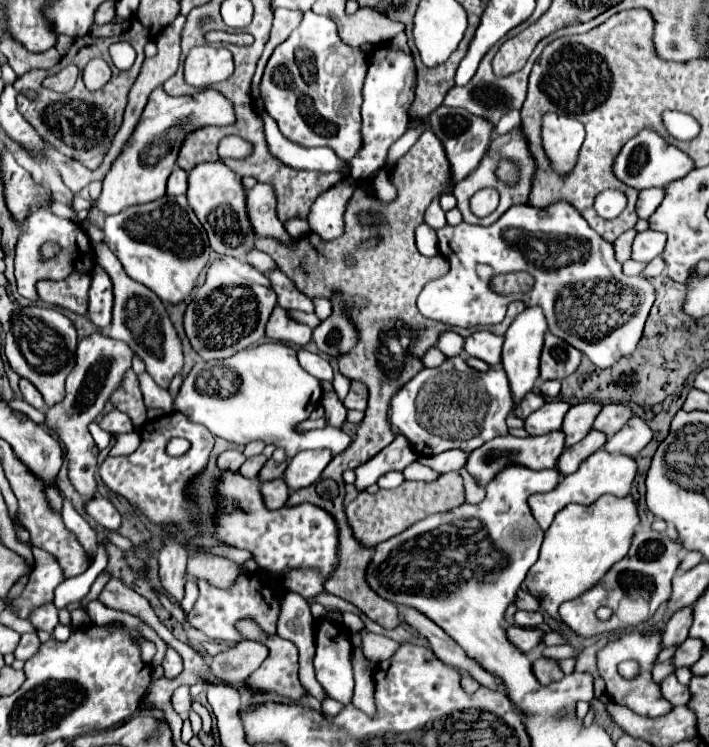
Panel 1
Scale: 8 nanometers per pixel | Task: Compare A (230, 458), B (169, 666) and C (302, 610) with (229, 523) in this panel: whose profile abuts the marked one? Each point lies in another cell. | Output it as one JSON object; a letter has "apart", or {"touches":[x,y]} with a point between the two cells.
{"A":{"touches":[230,471]},"B":"apart","C":{"touches":[300,595]}}

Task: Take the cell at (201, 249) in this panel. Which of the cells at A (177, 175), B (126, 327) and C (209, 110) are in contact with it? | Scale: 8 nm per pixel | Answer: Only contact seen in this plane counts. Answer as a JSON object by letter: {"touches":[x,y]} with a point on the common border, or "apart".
{"A":{"touches":[176,195]},"B":{"touches":[131,277]},"C":{"touches":[134,205]}}

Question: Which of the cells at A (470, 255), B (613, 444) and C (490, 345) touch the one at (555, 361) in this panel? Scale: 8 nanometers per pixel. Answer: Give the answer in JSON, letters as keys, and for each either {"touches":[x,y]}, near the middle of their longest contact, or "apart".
{"A":{"touches":[566,341]},"B":"apart","C":"apart"}

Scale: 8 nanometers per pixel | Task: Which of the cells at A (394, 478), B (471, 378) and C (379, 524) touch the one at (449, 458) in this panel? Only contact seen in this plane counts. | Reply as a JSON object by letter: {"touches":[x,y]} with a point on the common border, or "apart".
{"A":"apart","B":{"touches":[443,452]},"C":{"touches":[449,471]}}

